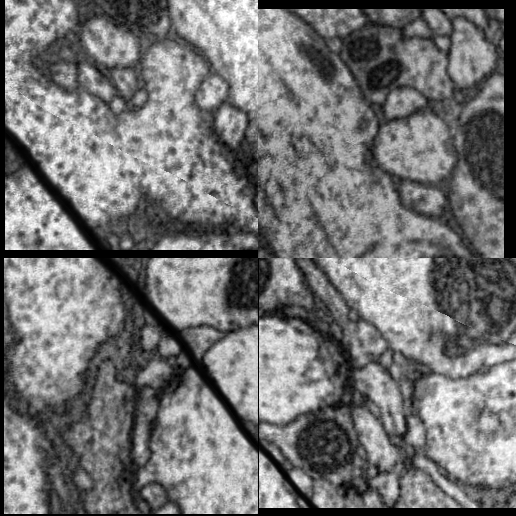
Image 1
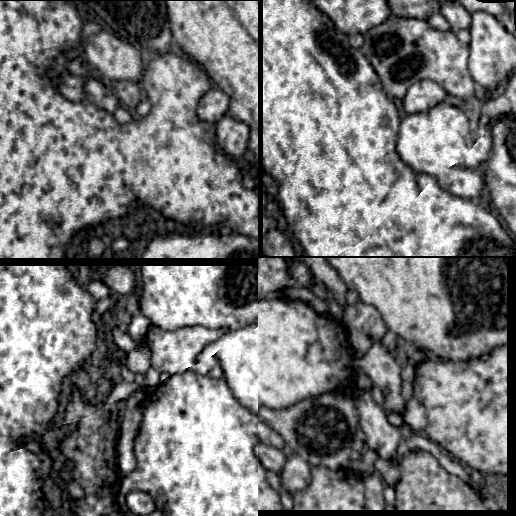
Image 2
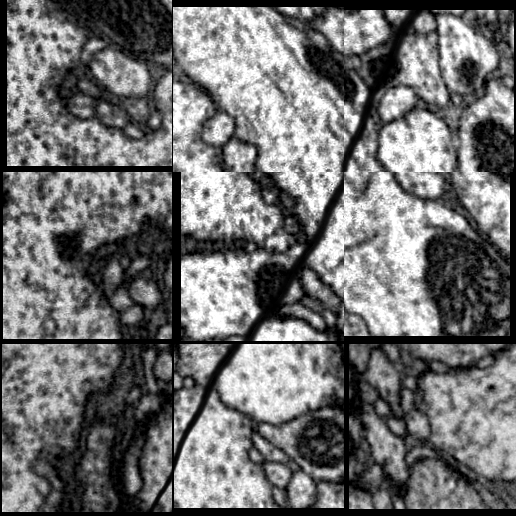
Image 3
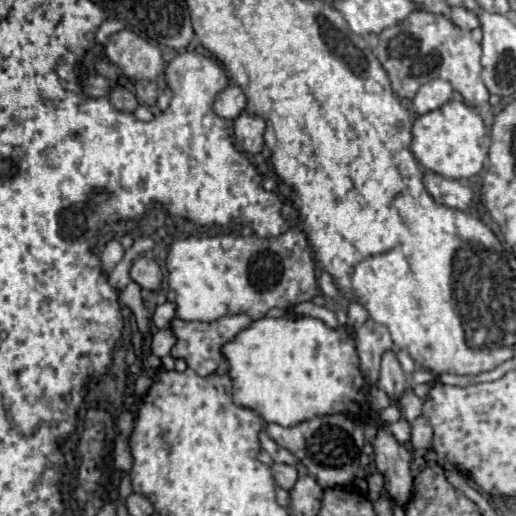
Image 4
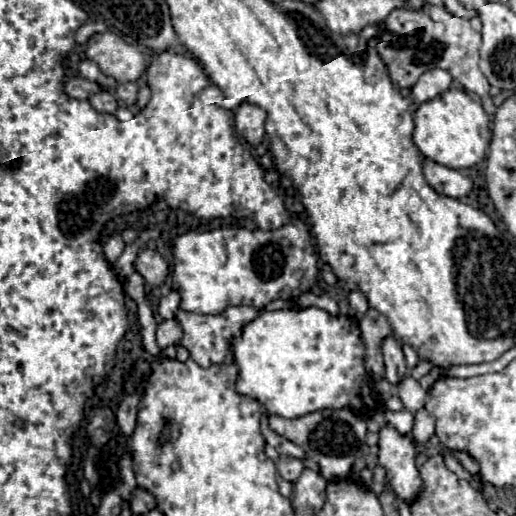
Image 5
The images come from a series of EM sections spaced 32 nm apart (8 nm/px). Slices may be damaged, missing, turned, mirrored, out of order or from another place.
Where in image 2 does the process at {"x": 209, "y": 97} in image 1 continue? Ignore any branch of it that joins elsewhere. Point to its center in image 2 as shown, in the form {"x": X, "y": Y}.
{"x": 214, "y": 105}

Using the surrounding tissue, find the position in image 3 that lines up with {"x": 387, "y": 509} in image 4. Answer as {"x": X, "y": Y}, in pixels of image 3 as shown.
{"x": 387, "y": 503}

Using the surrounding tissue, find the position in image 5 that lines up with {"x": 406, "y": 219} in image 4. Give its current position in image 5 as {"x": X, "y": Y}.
{"x": 408, "y": 210}

